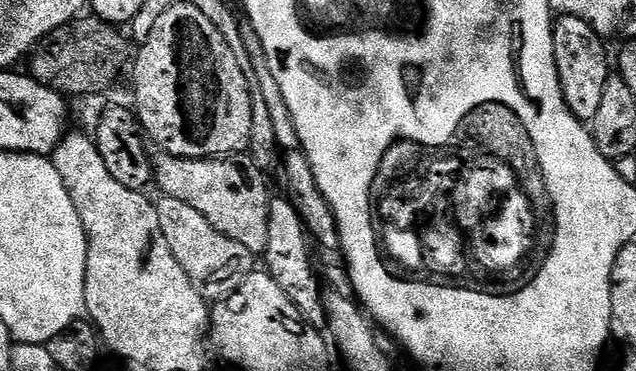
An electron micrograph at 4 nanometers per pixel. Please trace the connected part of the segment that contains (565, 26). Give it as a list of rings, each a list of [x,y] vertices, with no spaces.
[[[557,16],[553,25],[553,53],[555,66],[559,74],[559,82],[563,90],[563,98],[582,122],[592,122],[599,110],[599,102],[603,99],[603,86],[607,86],[607,78],[611,75],[611,56],[605,53],[606,41],[583,18],[574,16]]]

